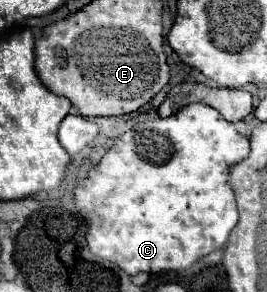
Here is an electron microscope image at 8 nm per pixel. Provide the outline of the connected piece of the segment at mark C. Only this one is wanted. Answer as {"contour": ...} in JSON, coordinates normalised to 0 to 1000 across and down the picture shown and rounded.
{"contour":[[[715,353],[715,360],[685,366],[670,387],[640,394],[640,401],[618,401],[618,408],[588,401],[588,408],[558,408],[558,414],[513,421],[491,449],[476,449],[461,469],[438,476],[438,490],[401,517],[401,531],[333,586],[326,613],[281,647],[281,702],[288,702],[296,729],[333,750],[326,839],[333,839],[341,866],[378,880],[378,887],[401,887],[401,894],[446,908],[468,935],[506,942],[521,928],[603,935],[603,928],[708,921],[753,880],[783,873],[805,853],[828,853],[843,839],[865,784],[888,771],[888,702],[880,702],[880,668],[865,654],[850,592],[858,592],[858,572],[873,572],[910,538],[925,538],[925,524],[933,524],[933,476],[918,462],[903,462],[880,442],[873,421],[843,414],[820,380],[805,380],[805,373],[790,373],[783,360],[760,360],[760,353]]]}

